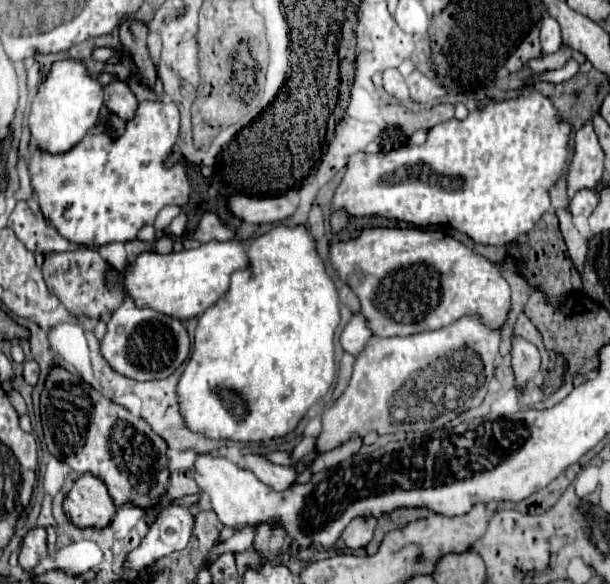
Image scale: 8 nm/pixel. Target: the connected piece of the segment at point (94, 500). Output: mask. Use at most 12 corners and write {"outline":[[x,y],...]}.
{"outline":[[82,474],[64,498],[80,528],[108,526],[118,508],[102,478]]}

